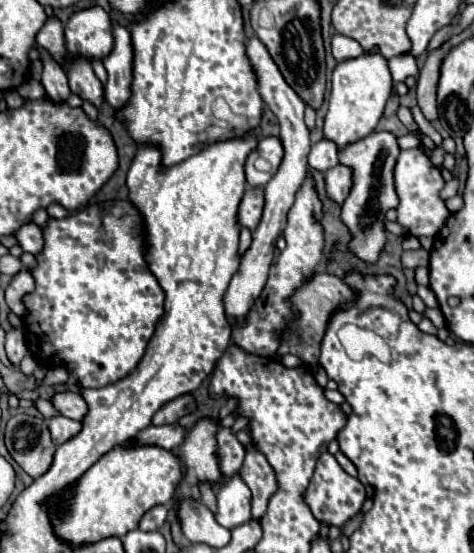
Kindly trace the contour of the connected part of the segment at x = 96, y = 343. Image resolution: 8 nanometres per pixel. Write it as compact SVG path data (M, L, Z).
M84 208L62 220L48 218L46 226L42 226L44 248L34 256L36 266L30 268L36 288L22 298L26 308L24 326L28 350L40 360L40 364L64 366L68 372L66 386L74 388L104 388L132 374L146 352L160 316L164 314L164 290L144 264L148 244L136 240L136 232L132 232L136 212L124 216L124 226L122 230L116 230L116 236L104 236L100 216L96 216L96 212L90 214L92 216L88 216L88 208Z

